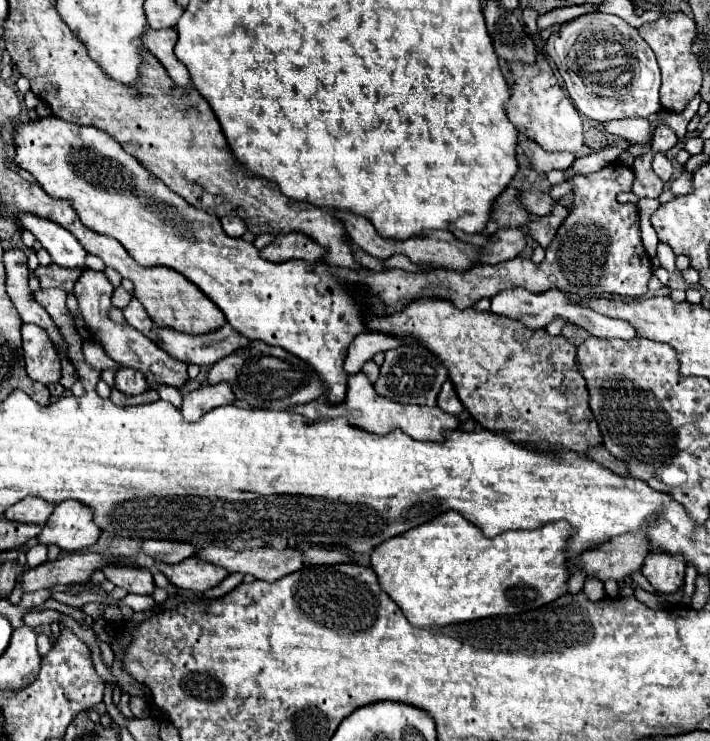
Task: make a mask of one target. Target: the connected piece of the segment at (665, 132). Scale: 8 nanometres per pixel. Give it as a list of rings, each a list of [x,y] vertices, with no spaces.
[[[657,125],[653,133],[653,151],[667,151],[677,145],[677,135],[669,125]]]

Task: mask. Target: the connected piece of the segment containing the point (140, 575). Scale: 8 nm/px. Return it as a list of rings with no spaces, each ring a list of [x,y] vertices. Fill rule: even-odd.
[[[115,565],[115,567],[105,567],[103,569],[105,577],[125,589],[127,593],[137,593],[137,595],[151,595],[155,589],[153,583],[153,575],[147,569],[135,569],[135,567],[123,567],[123,565]]]

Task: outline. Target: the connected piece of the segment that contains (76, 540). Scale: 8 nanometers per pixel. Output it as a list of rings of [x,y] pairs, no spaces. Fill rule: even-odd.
[[[63,501],[55,505],[51,519],[37,535],[37,543],[57,545],[63,551],[83,551],[99,539],[101,531],[93,523],[89,507],[79,501]]]

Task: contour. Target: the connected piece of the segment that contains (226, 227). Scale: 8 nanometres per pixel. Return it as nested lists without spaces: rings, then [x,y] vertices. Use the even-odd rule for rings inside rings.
[[[221,217],[221,223],[223,223],[223,231],[229,237],[241,237],[247,231],[243,219],[239,219],[239,217]]]

